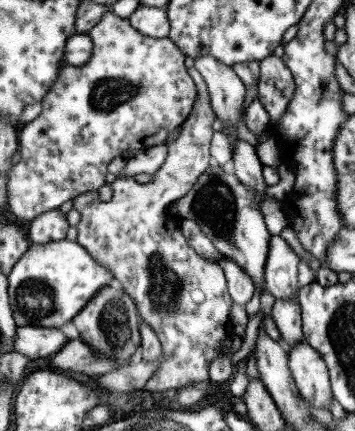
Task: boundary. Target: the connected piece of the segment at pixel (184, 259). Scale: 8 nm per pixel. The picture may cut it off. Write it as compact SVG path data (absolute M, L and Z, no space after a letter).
M195 68L186 70L194 81L196 97L190 114L167 141L166 158L153 178L141 184L135 181L133 176L117 175L108 183L112 191L109 201L101 201L96 192L83 192L72 199L72 208L79 213L75 243L81 245L98 264L113 274L115 283L123 288L134 302L140 321L146 323L160 341L162 358L158 368L144 383L143 390L147 393L184 388L192 383L209 380L209 363L222 353L224 339L230 339L234 335L227 320L232 299L227 293L222 269L213 262L222 259L223 255L215 249L211 240L205 238L195 222L166 213L168 205L183 197L207 169L210 139L214 133L211 123L215 117L209 106L205 82Z

